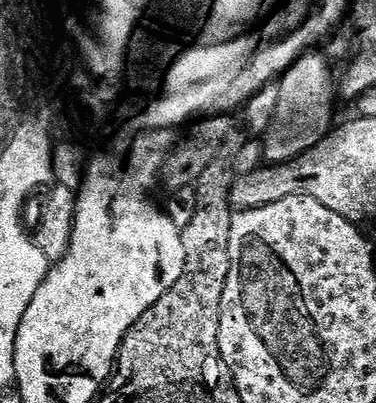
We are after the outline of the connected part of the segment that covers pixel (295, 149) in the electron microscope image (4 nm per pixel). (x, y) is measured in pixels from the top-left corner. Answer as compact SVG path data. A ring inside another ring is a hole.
M301 53L283 74L279 76L276 89L276 105L272 113L272 122L262 135L262 155L268 163L289 163L294 157L306 153L318 141L322 141L333 126L332 91L334 95L334 79L328 76L328 63L320 55Z

